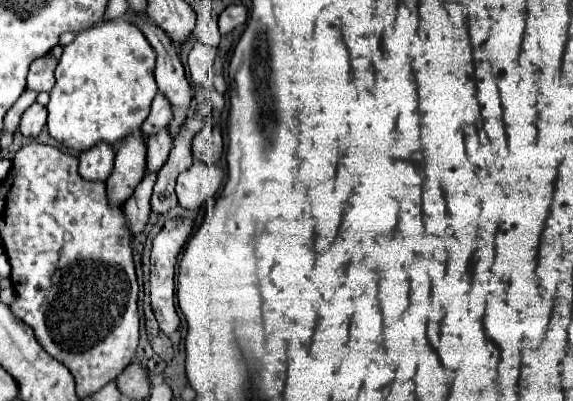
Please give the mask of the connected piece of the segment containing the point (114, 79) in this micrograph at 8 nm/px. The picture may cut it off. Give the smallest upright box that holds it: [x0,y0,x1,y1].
[47,19,157,181]

